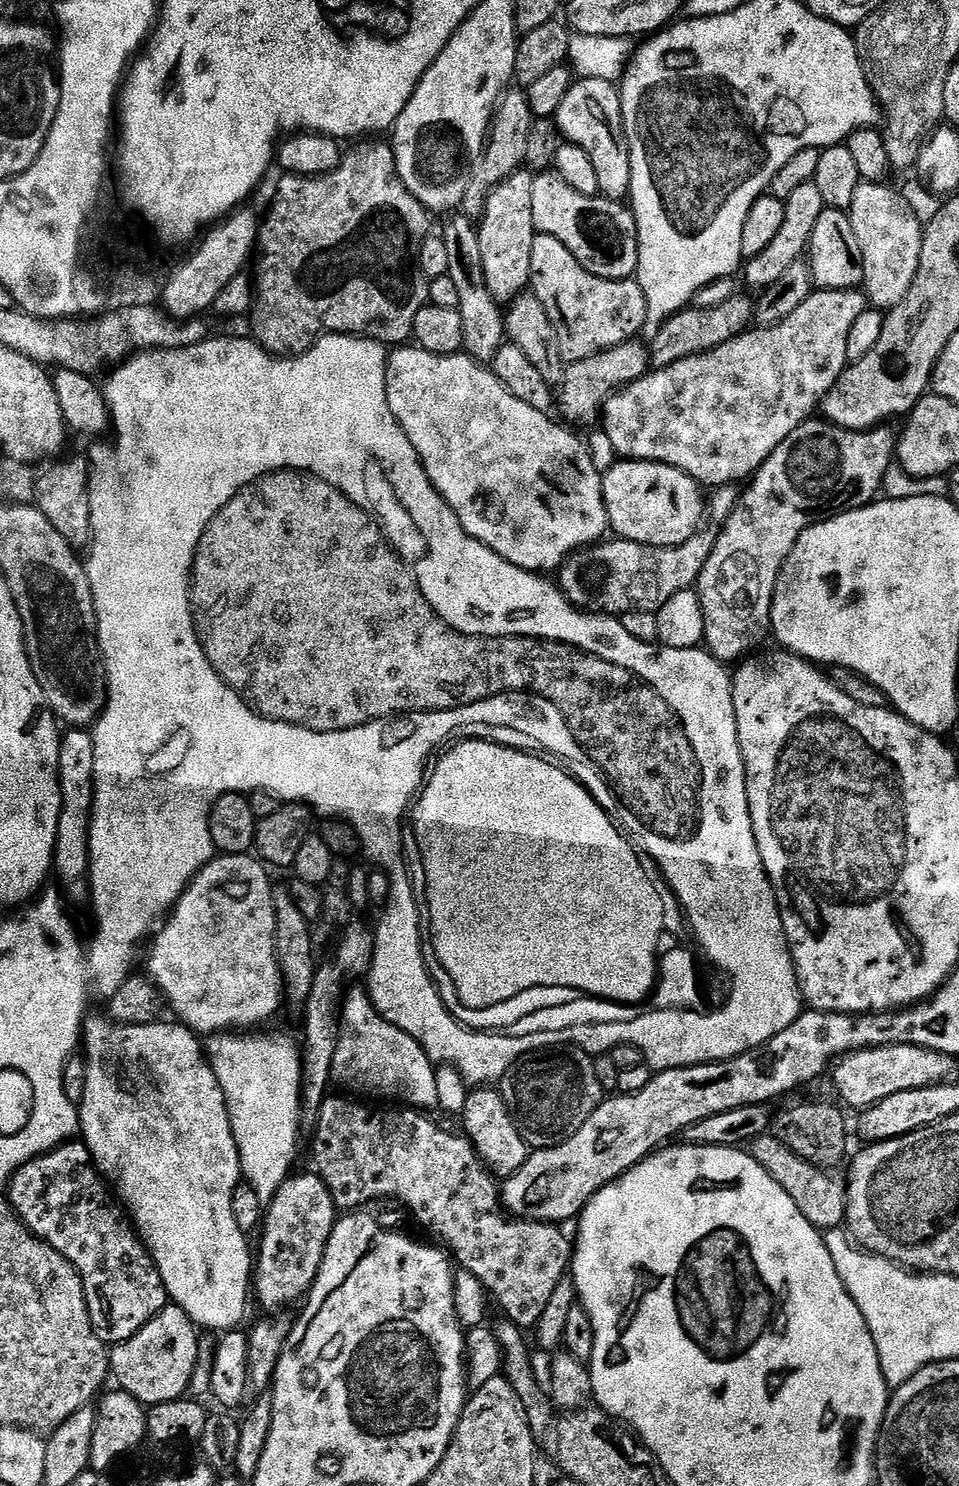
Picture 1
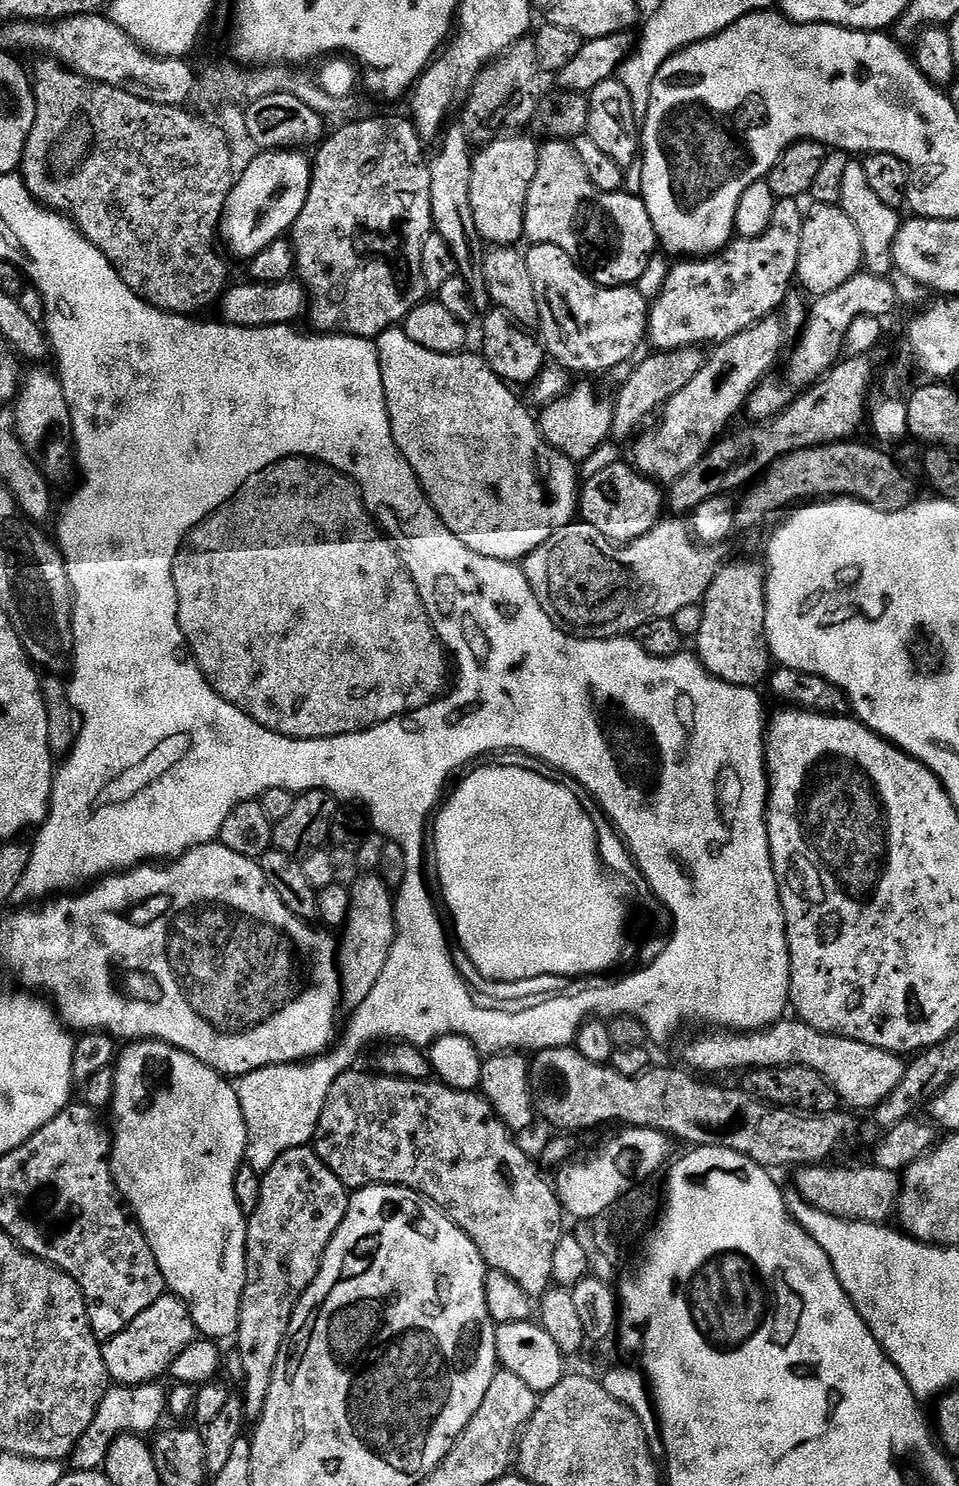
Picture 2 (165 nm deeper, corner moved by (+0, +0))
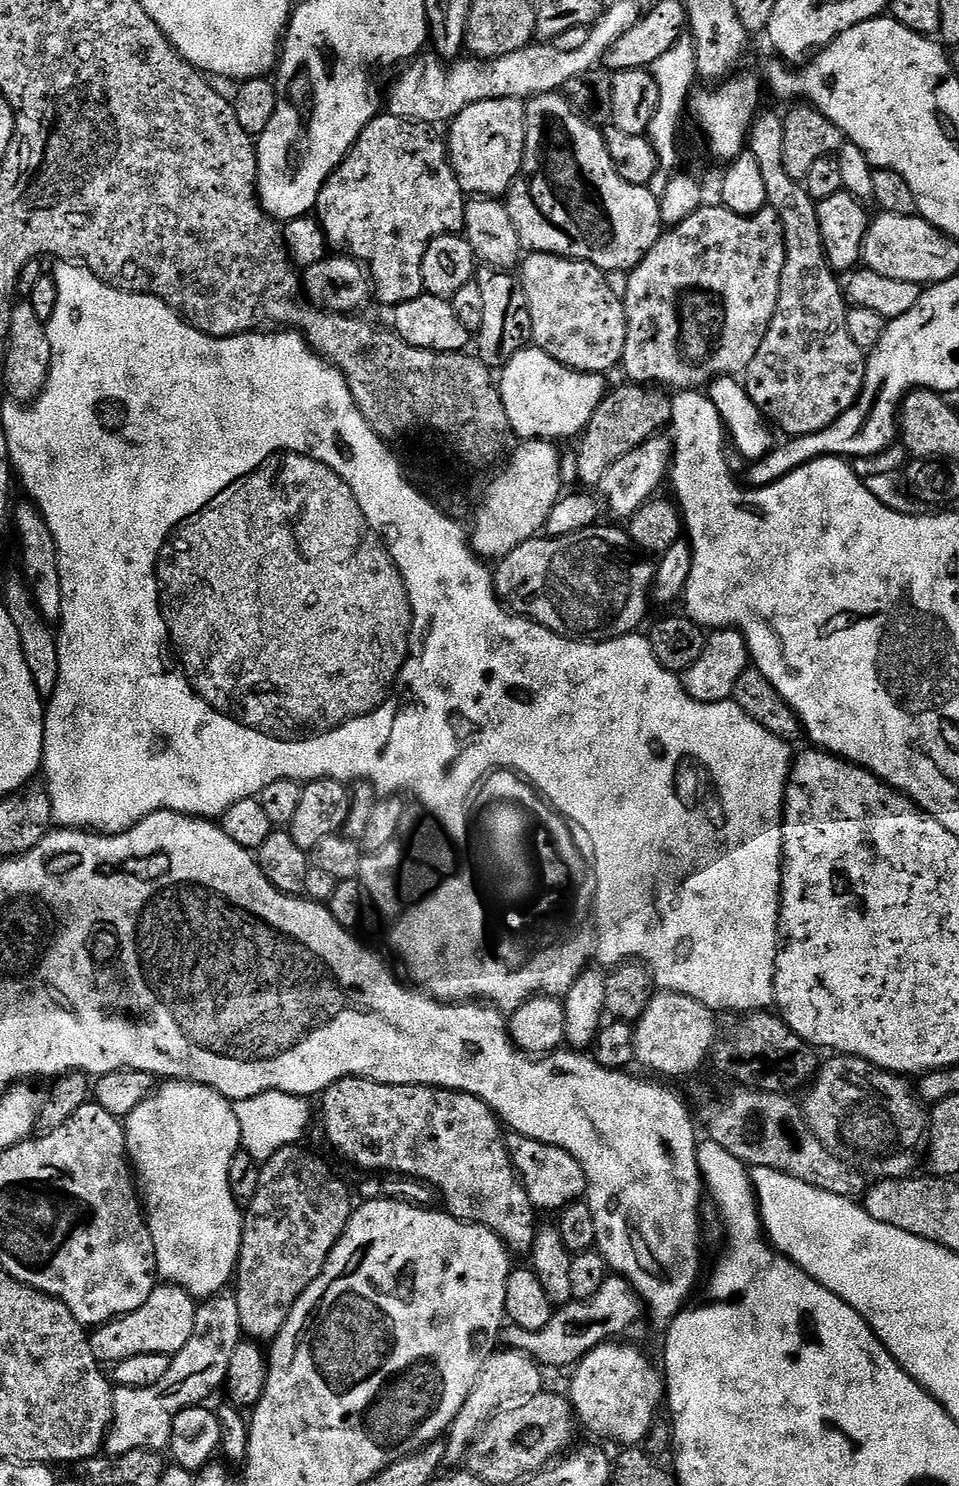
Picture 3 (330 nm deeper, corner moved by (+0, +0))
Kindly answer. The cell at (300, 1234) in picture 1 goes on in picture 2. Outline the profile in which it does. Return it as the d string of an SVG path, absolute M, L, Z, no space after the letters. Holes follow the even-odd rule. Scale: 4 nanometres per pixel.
M305 1146L286 1150L274 1166L270 1166L260 1177L258 1206L247 1217L246 1234L246 1286L242 1294L242 1306L238 1318L238 1330L234 1337L240 1351L240 1368L244 1371L244 1418L255 1426L266 1410L266 1394L270 1394L270 1382L274 1378L274 1366L278 1366L278 1354L282 1354L282 1342L290 1330L294 1310L306 1294L310 1282L318 1278L318 1270L342 1218L348 1213L349 1189L336 1177L334 1170L318 1158L315 1147Z

